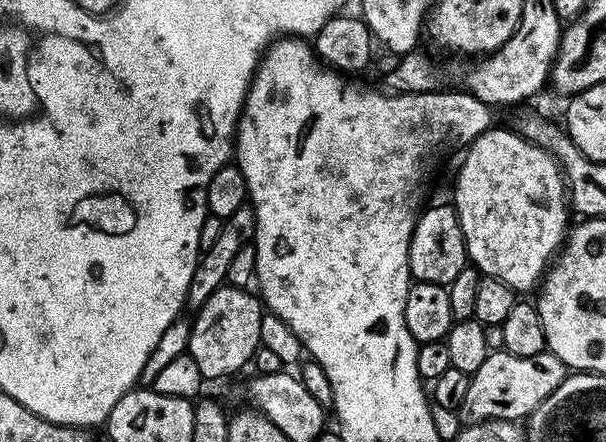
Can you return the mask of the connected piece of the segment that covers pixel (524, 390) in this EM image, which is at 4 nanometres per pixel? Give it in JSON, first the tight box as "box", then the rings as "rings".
{"box":[457,349,568,425],"rings":[[[502,349],[492,350],[485,365],[471,376],[465,401],[461,401],[457,412],[458,418],[463,418],[462,422],[467,425],[487,423],[490,419],[526,420],[568,374],[568,367],[548,350],[533,357],[517,357]]]}

